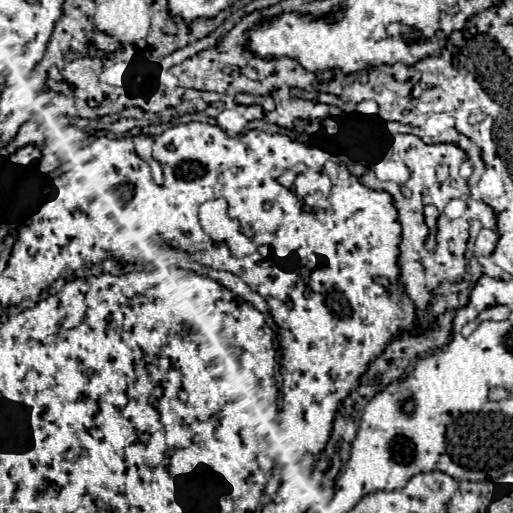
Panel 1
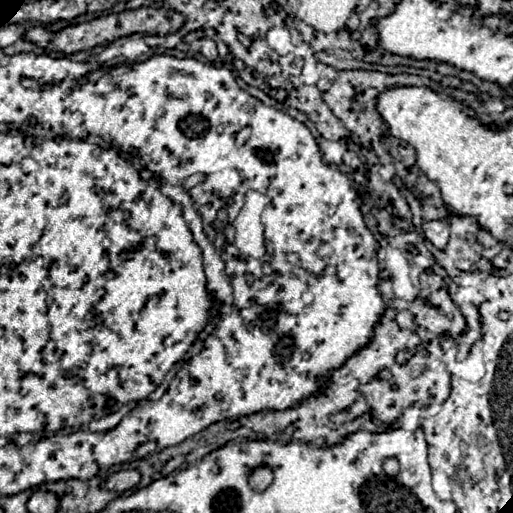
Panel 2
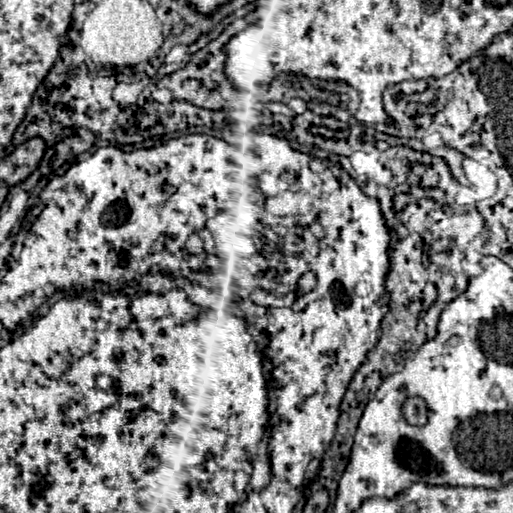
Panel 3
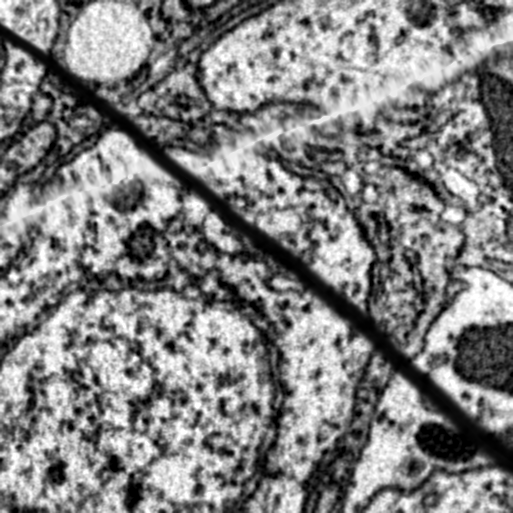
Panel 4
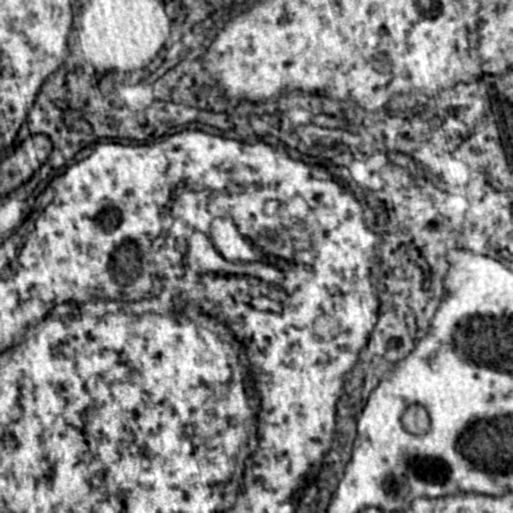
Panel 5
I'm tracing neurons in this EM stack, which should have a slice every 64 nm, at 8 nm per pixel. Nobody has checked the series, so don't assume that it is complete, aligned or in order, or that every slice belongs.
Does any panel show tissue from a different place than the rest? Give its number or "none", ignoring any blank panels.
none

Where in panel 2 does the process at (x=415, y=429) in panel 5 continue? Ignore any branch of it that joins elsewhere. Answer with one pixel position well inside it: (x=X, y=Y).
(x=259, y=481)

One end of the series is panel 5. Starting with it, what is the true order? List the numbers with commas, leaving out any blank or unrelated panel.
5, 4, 3, 2, 1

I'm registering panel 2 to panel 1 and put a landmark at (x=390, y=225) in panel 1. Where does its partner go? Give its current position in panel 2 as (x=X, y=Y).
(x=373, y=333)

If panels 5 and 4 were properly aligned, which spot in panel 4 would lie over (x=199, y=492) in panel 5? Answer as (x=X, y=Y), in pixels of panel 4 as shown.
(x=212, y=481)

